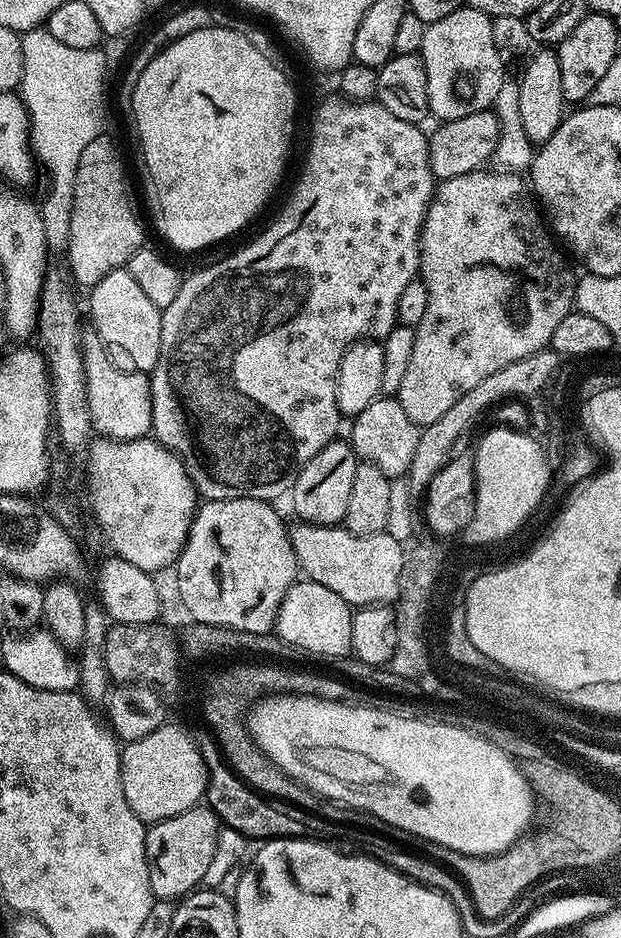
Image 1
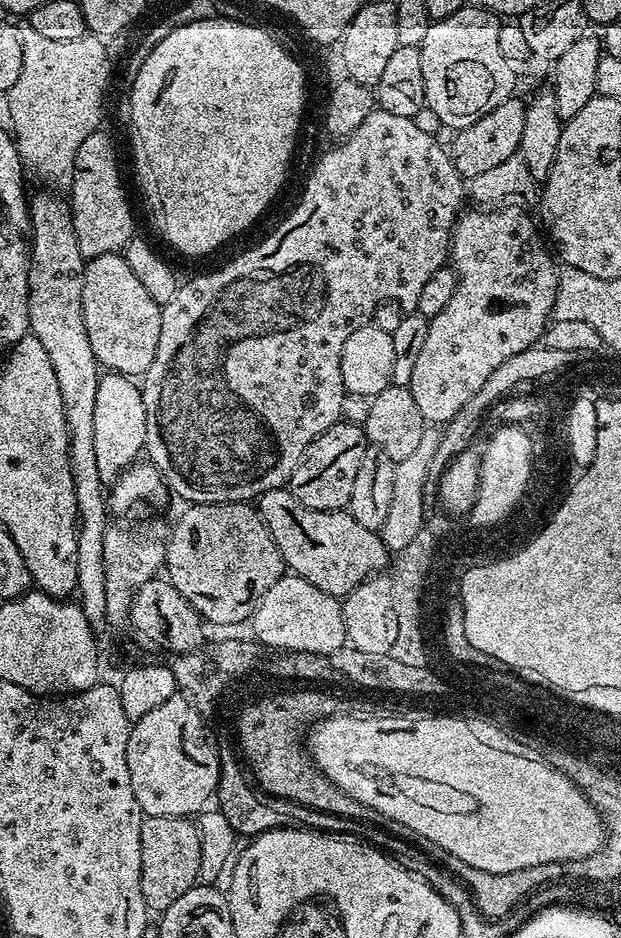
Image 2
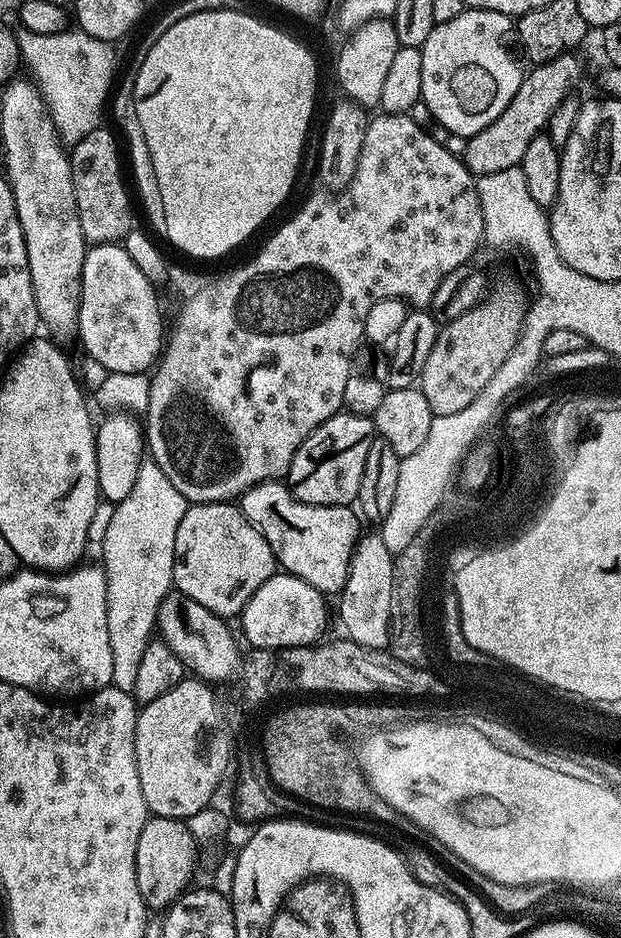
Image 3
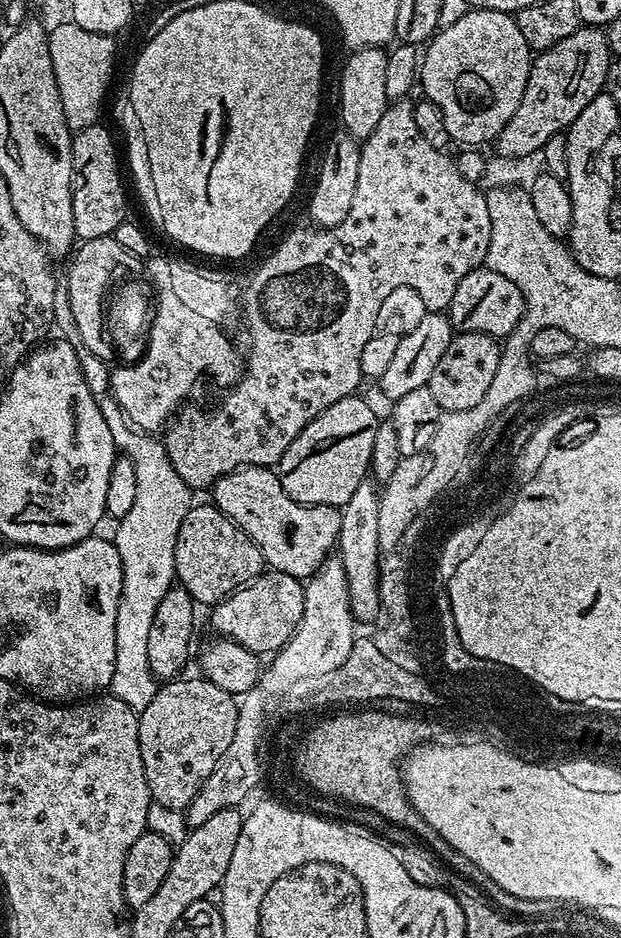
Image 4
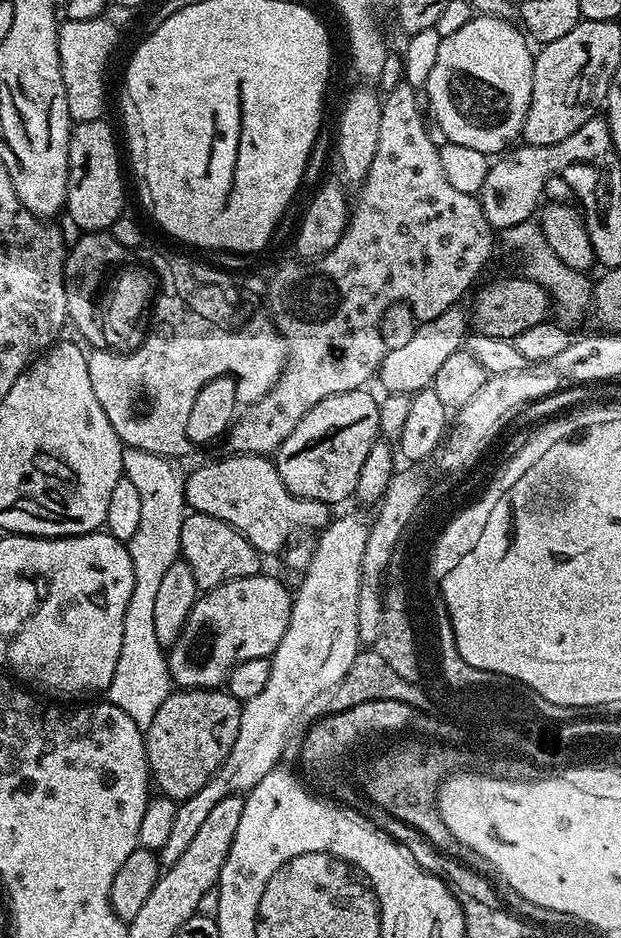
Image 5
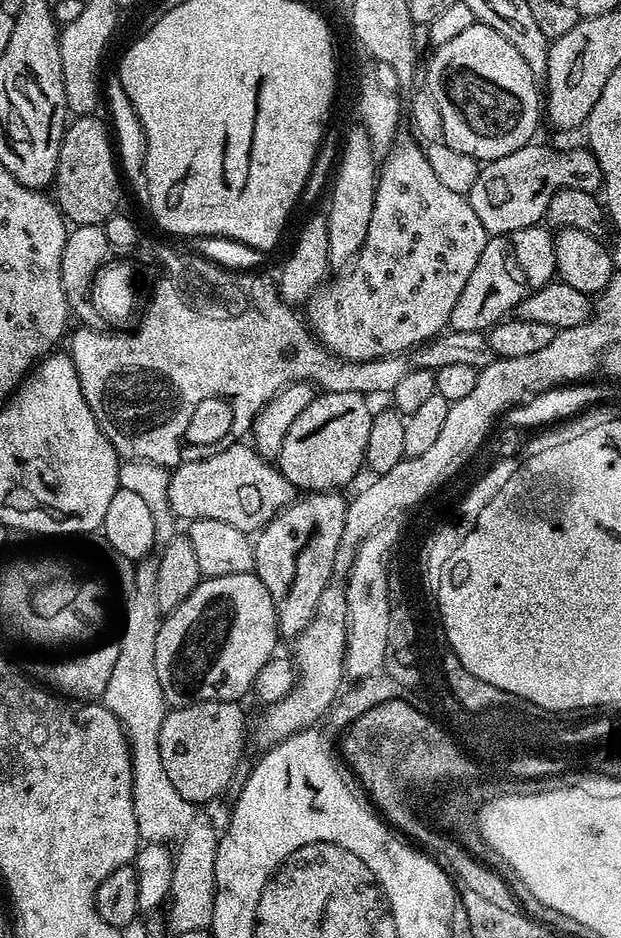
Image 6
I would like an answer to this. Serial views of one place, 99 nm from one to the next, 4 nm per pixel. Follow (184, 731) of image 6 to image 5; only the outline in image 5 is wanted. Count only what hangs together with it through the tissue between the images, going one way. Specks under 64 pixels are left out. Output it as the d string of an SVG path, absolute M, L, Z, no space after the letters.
M185 688L173 690L158 706L158 714L154 714L154 722L144 732L144 745L148 755L148 771L151 779L172 799L179 802L198 794L202 786L206 786L209 778L222 766L222 762L230 754L230 746L238 735L239 716L242 704L235 700L226 690L220 688Z

